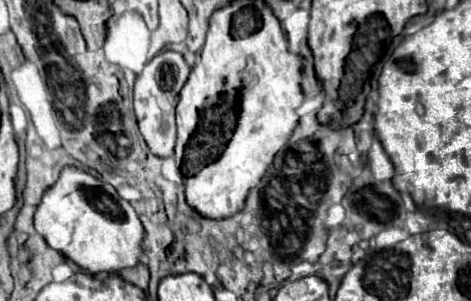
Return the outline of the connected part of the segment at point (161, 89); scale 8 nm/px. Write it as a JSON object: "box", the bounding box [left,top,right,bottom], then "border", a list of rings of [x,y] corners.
{"box":[133,50,191,158],"border":[[[165,50],[161,54],[157,54],[151,62],[147,62],[143,72],[135,80],[133,104],[135,104],[137,124],[139,124],[139,130],[145,138],[145,142],[149,144],[149,148],[155,156],[167,158],[173,154],[173,146],[175,146],[175,138],[177,138],[175,106],[179,100],[179,92],[181,92],[183,84],[187,82],[189,70],[191,70],[191,66],[185,62],[183,54]]]}

